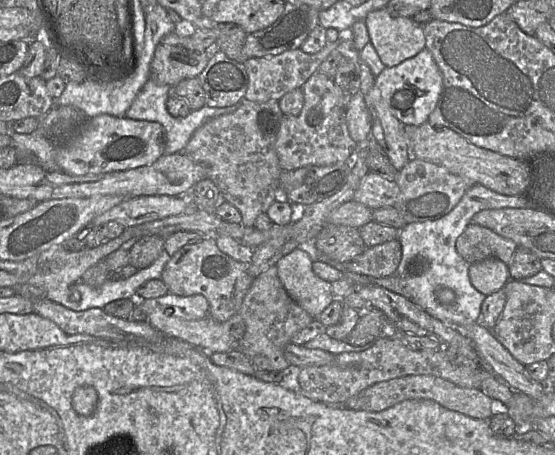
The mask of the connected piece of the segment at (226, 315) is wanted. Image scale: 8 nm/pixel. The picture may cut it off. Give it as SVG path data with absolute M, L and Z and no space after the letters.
M209 235L196 243L183 246L166 263L161 280L169 293L177 296L203 295L210 305L211 317L224 323L239 312L243 299L254 278L248 272L248 263L235 260L217 246L215 236Z

